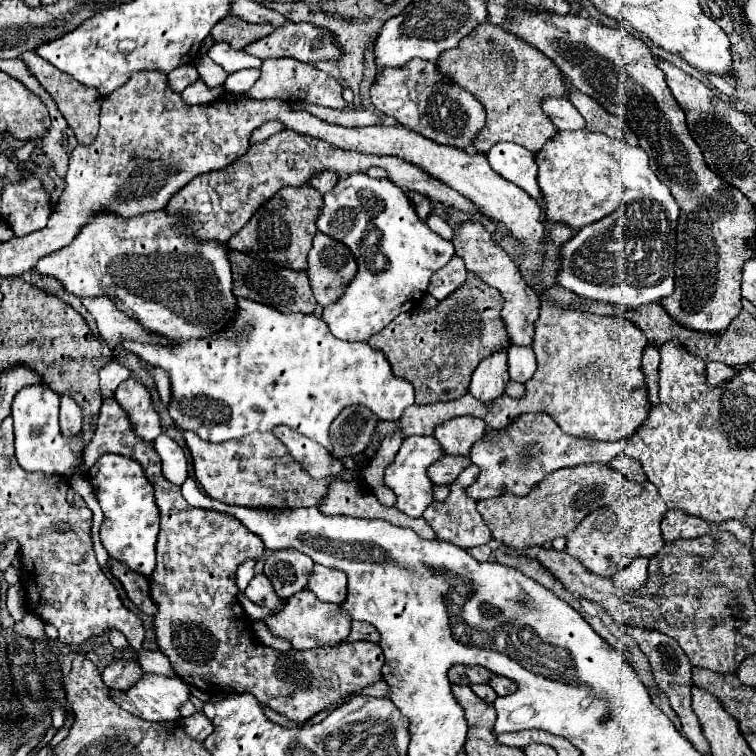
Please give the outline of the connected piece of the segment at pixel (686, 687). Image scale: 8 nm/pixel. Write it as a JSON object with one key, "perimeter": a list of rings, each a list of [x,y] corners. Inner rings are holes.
{"perimeter":[[[628,628],[628,634],[638,642],[640,650],[646,654],[650,666],[652,666],[652,674],[654,674],[654,680],[656,684],[662,688],[662,692],[668,696],[670,700],[670,706],[672,710],[678,714],[680,722],[682,722],[682,732],[684,736],[692,742],[692,746],[702,752],[702,754],[710,754],[710,746],[708,746],[708,740],[704,738],[702,734],[702,728],[700,728],[700,722],[690,706],[692,698],[690,698],[690,688],[692,688],[692,664],[688,660],[688,656],[684,654],[684,650],[678,646],[676,640],[668,638],[666,634],[660,634],[656,630],[644,630],[644,628]]]}

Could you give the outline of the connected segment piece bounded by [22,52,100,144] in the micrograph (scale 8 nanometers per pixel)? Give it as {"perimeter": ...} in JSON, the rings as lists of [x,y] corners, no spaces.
{"perimeter":[[[28,52],[22,54],[22,60],[28,62],[28,68],[32,70],[32,74],[36,74],[36,78],[40,80],[40,84],[50,92],[50,96],[54,98],[58,110],[62,112],[62,116],[66,118],[68,126],[74,130],[76,140],[80,144],[90,144],[96,138],[98,132],[98,114],[100,114],[100,94],[96,94],[96,90],[80,86],[80,82],[76,82],[74,78],[68,78],[68,74],[56,70],[50,62],[44,62],[44,58],[40,58],[36,52]]]}

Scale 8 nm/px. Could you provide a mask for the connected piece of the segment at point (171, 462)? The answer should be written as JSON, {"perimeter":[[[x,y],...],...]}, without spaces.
{"perimeter":[[[160,434],[156,440],[154,440],[154,446],[156,446],[156,452],[160,454],[162,458],[162,470],[164,470],[164,476],[176,484],[176,486],[182,486],[184,478],[188,476],[188,470],[186,470],[186,456],[184,456],[184,450],[178,442],[174,442],[170,436],[166,434]]]}

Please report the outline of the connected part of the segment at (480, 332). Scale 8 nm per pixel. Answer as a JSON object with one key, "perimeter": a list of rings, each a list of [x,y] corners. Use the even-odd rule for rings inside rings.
{"perimeter":[[[468,272],[466,286],[462,286],[452,296],[442,300],[434,310],[420,312],[416,308],[412,312],[404,312],[396,316],[384,330],[374,334],[368,340],[368,344],[384,352],[396,376],[412,382],[416,390],[416,404],[422,406],[422,404],[432,404],[432,402],[450,402],[468,392],[470,376],[474,368],[482,362],[482,358],[488,358],[500,350],[506,350],[508,336],[504,334],[504,324],[500,318],[502,306],[504,306],[502,294],[496,288],[482,282],[474,272]]]}

